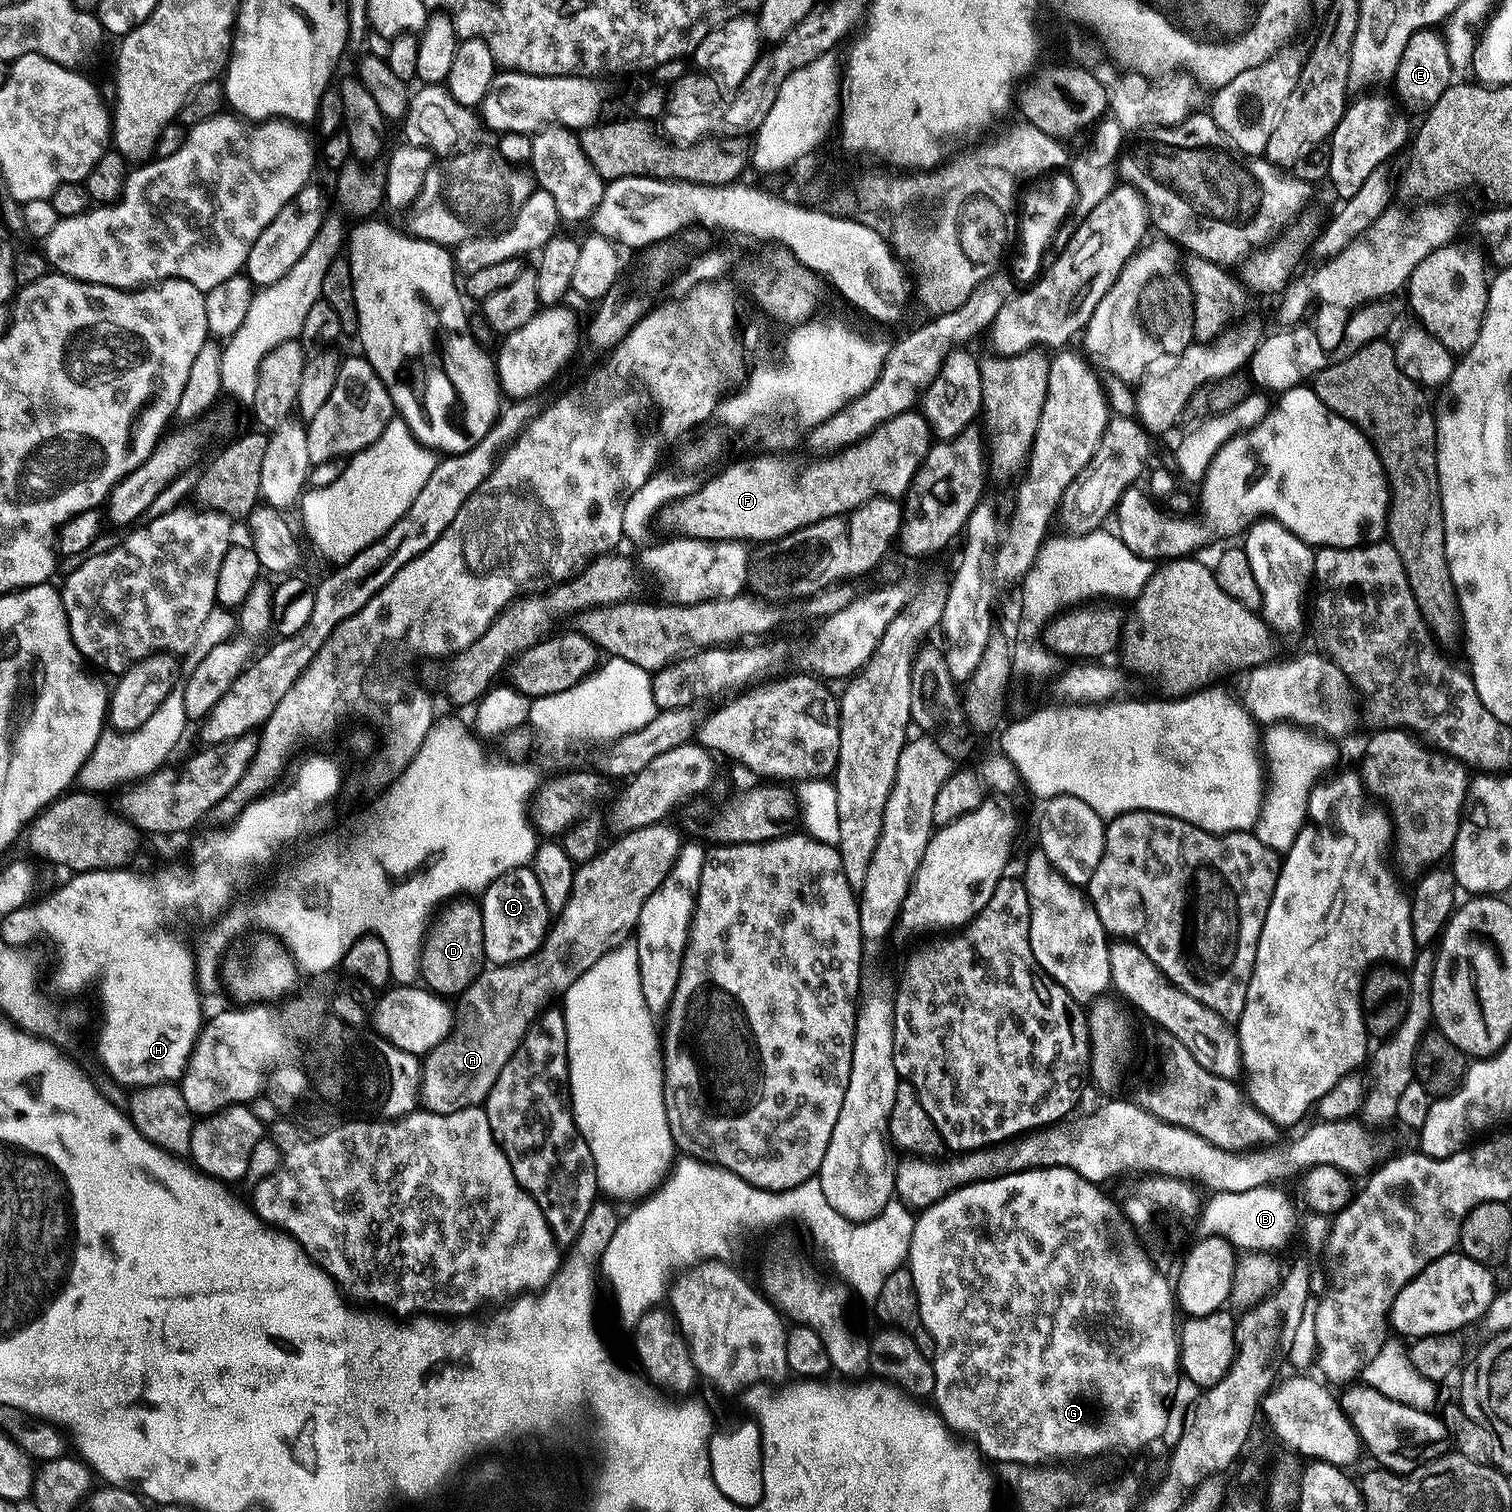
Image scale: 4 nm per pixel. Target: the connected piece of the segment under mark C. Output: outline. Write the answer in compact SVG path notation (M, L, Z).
M531 867L515 868L502 874L494 883L485 888L479 901L482 916L482 934L484 935L484 955L493 965L511 964L525 960L541 944L550 927L550 913L542 886L534 878Z

